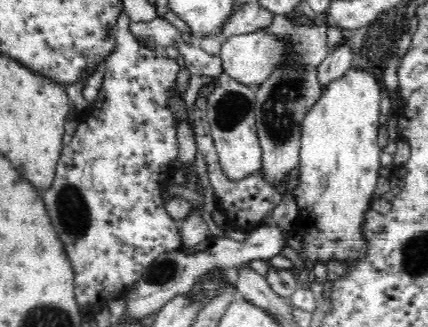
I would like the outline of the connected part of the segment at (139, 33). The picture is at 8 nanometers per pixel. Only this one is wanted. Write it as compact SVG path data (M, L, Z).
M156 17L148 22L129 23L130 32L136 37L145 41L151 48L166 48L166 46L177 46L179 30L165 18Z

